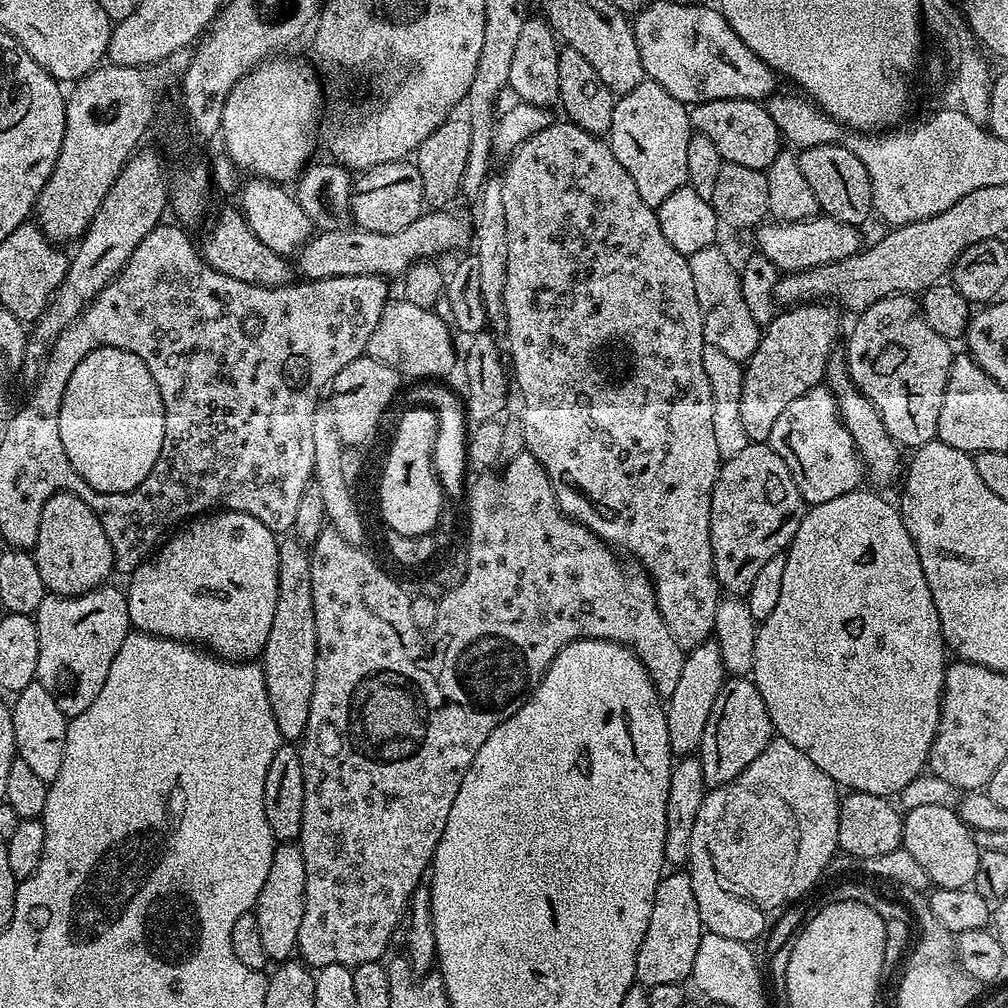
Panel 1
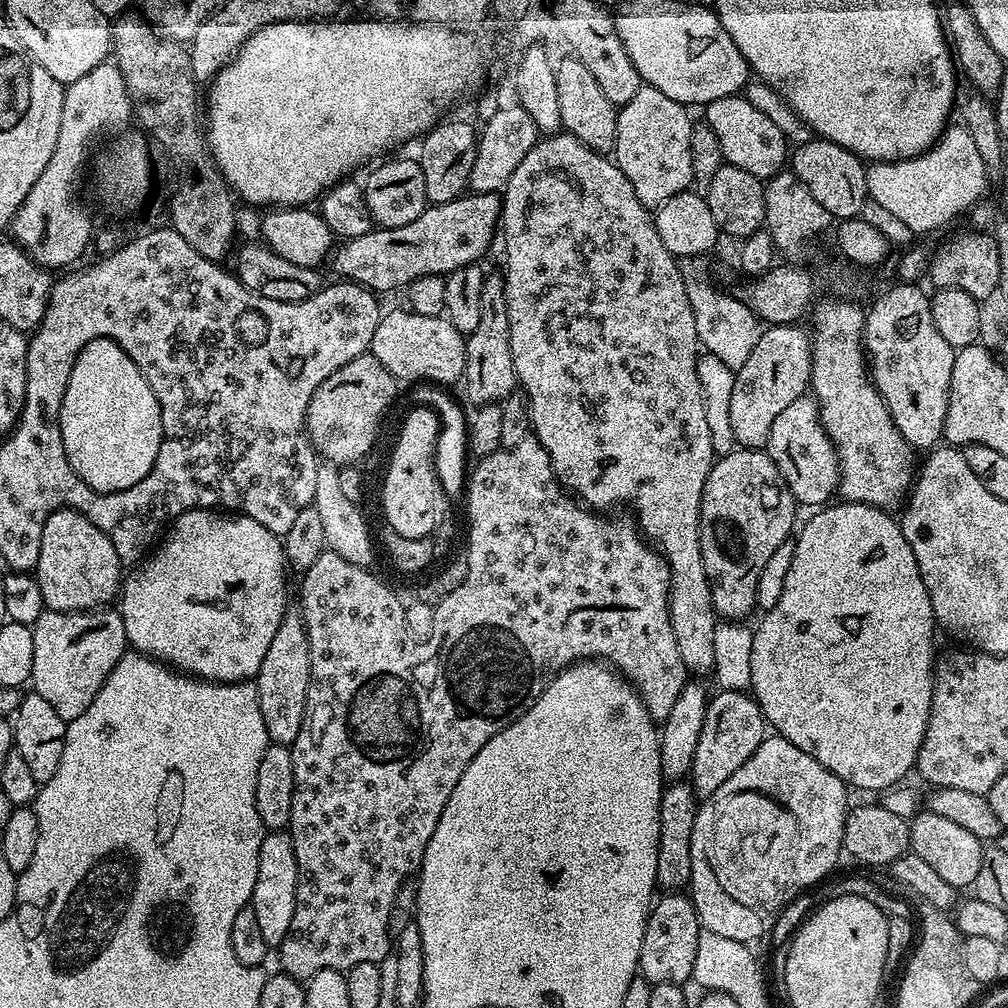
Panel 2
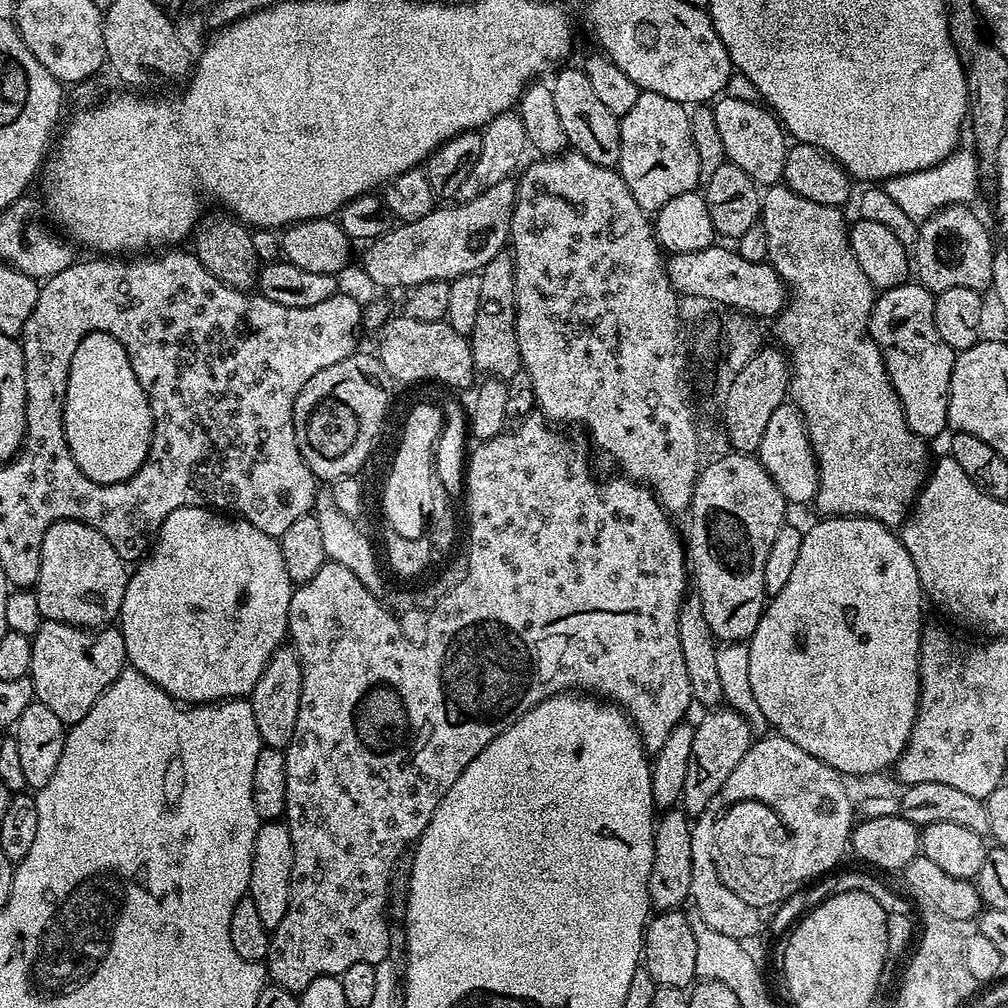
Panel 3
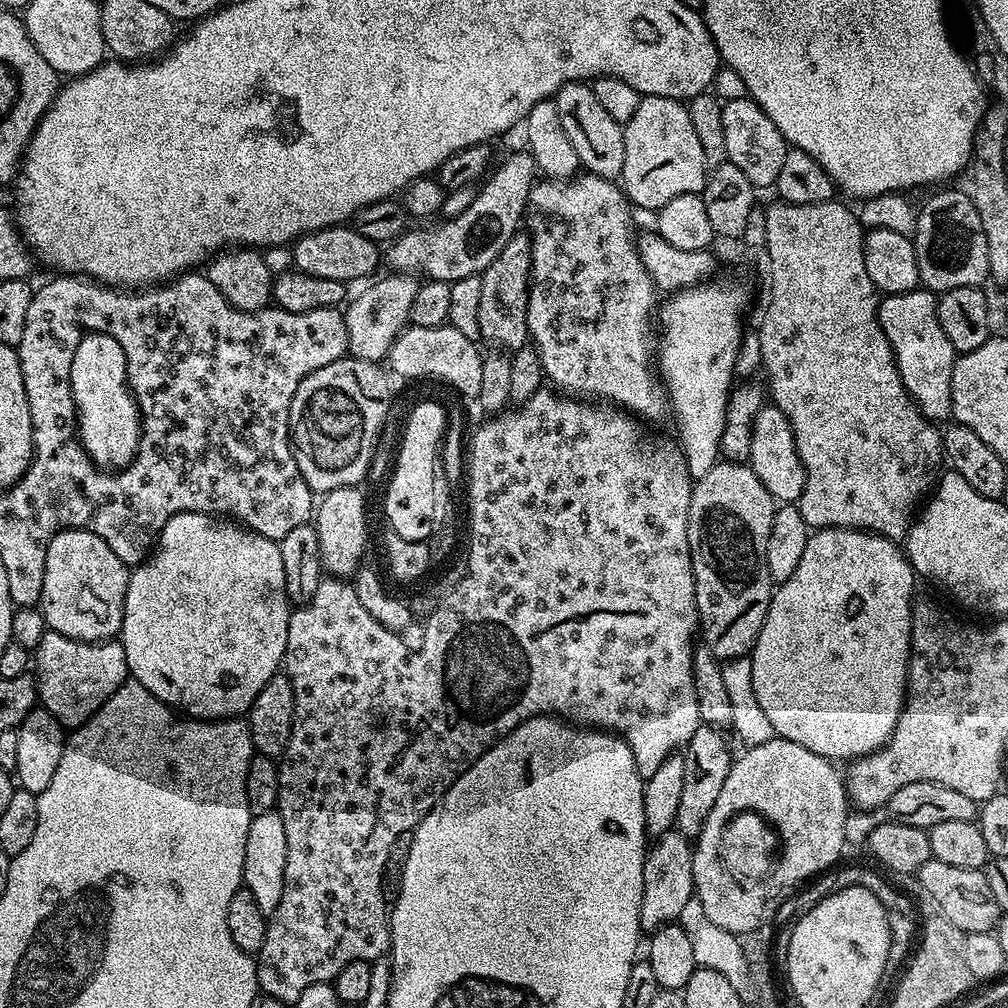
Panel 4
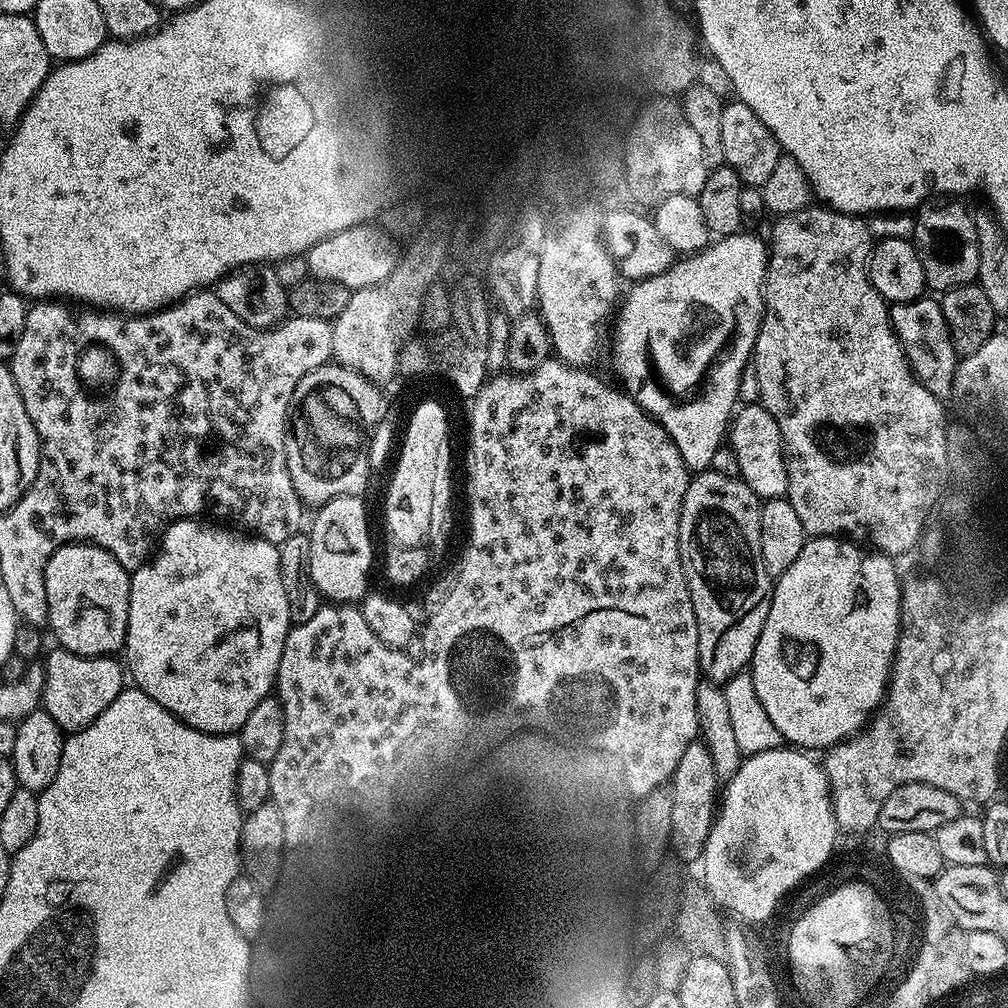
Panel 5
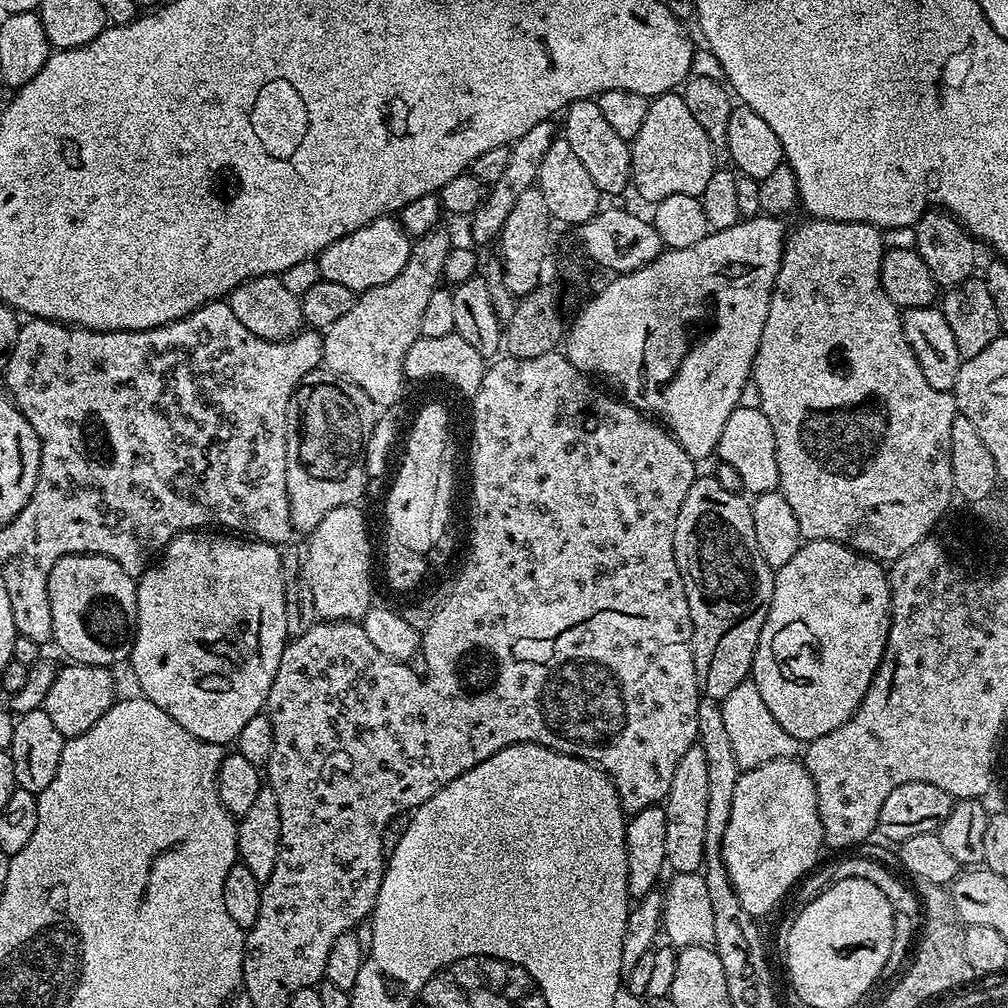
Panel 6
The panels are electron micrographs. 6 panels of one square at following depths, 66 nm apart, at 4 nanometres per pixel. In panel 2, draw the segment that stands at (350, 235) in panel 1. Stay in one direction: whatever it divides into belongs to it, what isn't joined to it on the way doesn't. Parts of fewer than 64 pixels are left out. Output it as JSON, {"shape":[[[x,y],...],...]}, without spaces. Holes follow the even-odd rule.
{"shape":[[[482,193],[480,195],[475,194],[465,194],[460,196],[456,200],[451,200],[450,202],[446,202],[445,204],[433,204],[428,209],[421,214],[418,218],[414,218],[414,222],[410,222],[407,226],[398,226],[397,228],[381,228],[379,226],[373,227],[372,231],[367,232],[366,234],[362,234],[358,238],[354,238],[353,240],[344,240],[343,243],[331,253],[330,256],[330,265],[332,264],[332,268],[337,272],[337,277],[343,278],[345,281],[354,283],[354,284],[362,284],[366,288],[370,288],[375,290],[377,293],[383,294],[383,292],[392,292],[395,288],[403,289],[407,286],[411,280],[417,280],[418,278],[422,278],[423,276],[442,276],[447,277],[449,272],[453,272],[454,270],[458,270],[462,266],[466,266],[467,264],[475,264],[477,262],[483,261],[483,256],[487,254],[488,247],[492,244],[492,239],[497,239],[498,236],[498,225],[502,220],[502,200],[497,193]]]}

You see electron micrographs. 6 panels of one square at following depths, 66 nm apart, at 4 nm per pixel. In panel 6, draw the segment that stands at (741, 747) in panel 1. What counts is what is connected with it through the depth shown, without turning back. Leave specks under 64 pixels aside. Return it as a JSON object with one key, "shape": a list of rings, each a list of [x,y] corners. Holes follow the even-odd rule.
{"shape":[[[699,742],[678,762],[678,770],[674,770],[674,782],[670,782],[668,799],[663,805],[666,822],[666,864],[673,873],[700,872],[704,866],[704,843],[706,842],[706,754],[702,754]]]}

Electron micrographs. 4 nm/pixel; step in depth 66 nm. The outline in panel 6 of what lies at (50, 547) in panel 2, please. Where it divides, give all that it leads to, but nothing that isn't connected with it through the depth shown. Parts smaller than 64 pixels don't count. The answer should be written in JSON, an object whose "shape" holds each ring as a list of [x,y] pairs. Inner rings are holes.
{"shape":[[[79,552],[58,558],[54,570],[48,575],[48,597],[52,619],[52,640],[77,664],[93,664],[111,669],[132,655],[132,641],[136,638],[136,586],[137,581],[118,562],[109,556],[93,556],[91,552]]]}

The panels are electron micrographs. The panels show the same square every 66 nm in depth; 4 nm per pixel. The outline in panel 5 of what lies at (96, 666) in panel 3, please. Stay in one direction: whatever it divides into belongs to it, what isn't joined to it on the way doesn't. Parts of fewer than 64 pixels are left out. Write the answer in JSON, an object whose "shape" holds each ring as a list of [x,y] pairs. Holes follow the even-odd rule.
{"shape":[[[59,646],[53,649],[53,652],[49,651],[42,660],[44,665],[43,711],[48,712],[50,718],[54,718],[54,722],[58,722],[58,726],[65,734],[81,732],[83,728],[90,726],[90,722],[94,722],[94,718],[98,718],[98,714],[102,714],[102,710],[106,710],[106,706],[110,706],[110,702],[118,698],[120,692],[124,691],[126,687],[125,669],[121,661],[119,659],[116,661],[116,658],[112,656],[76,656]]]}

